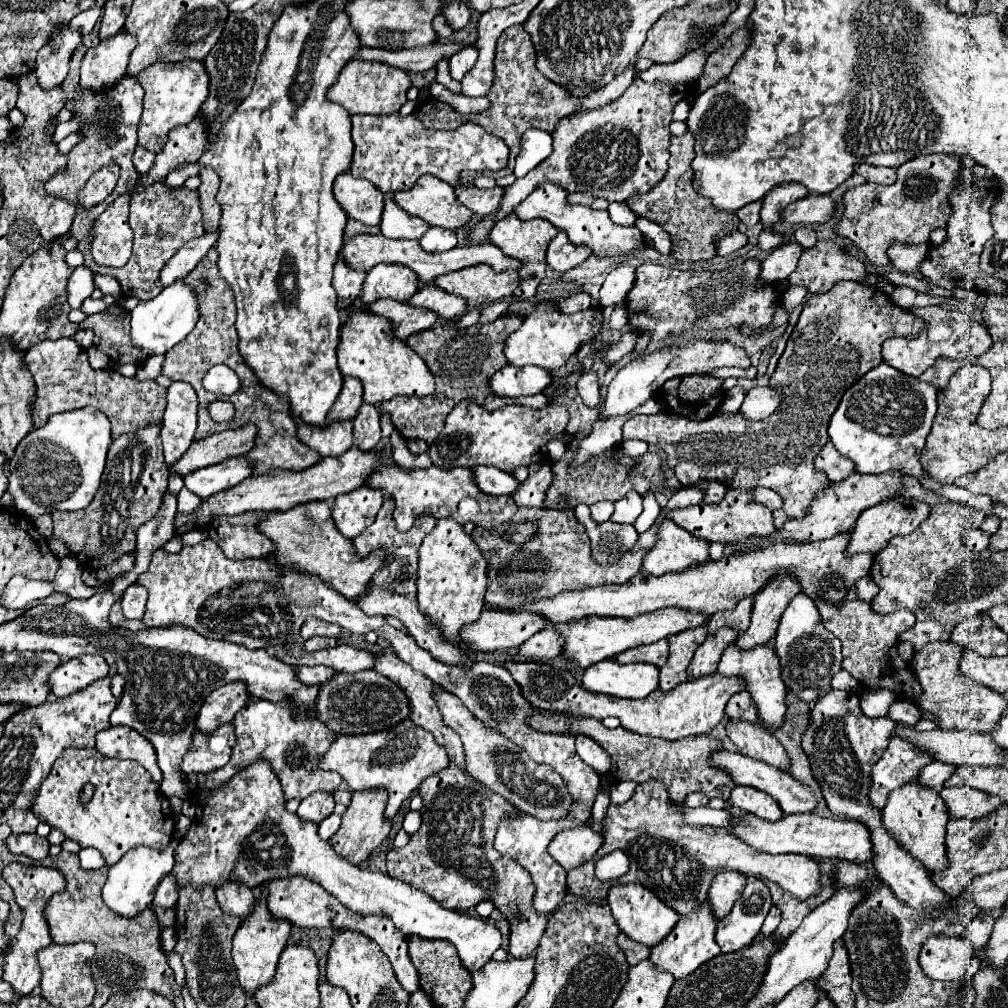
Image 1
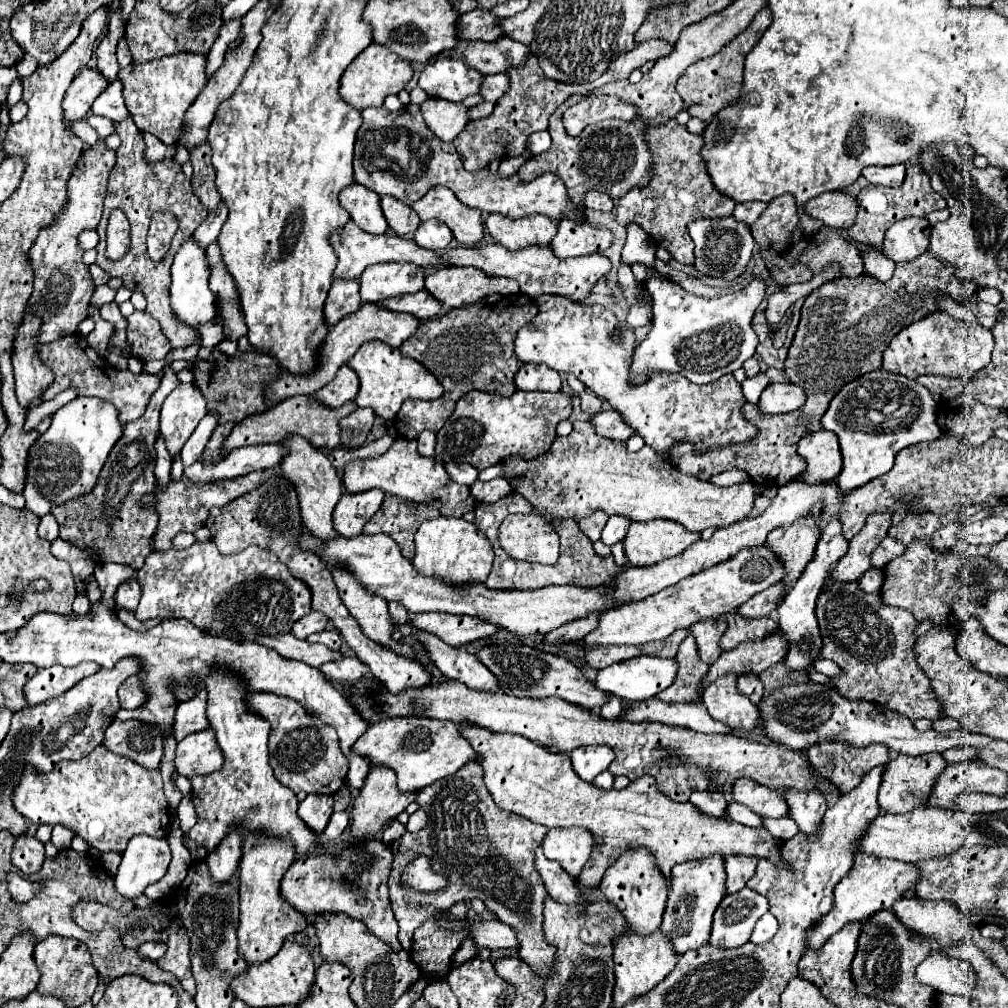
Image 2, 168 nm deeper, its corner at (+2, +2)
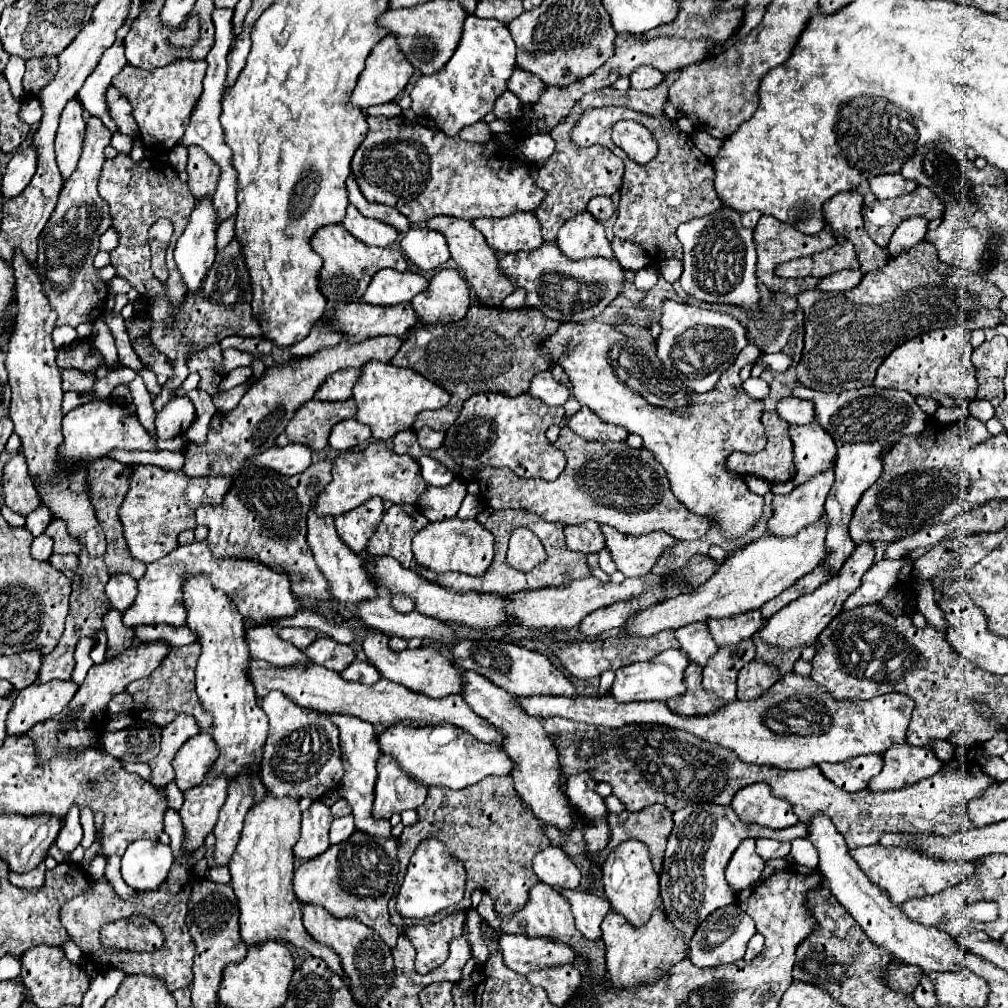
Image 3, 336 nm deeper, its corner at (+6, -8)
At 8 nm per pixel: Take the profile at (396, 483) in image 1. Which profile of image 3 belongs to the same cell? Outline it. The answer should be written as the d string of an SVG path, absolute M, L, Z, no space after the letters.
M372 443L364 451L346 451L334 459L332 481L316 499L318 515L342 515L372 497L380 497L400 505L416 505L426 491L426 481L422 479L420 465L410 455L396 455L384 443Z

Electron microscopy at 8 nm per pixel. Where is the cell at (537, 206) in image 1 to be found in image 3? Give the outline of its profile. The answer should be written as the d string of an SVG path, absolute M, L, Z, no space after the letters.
M366 117L370 131L352 159L352 175L368 201L384 203L404 213L412 223L428 221L434 215L450 215L462 219L478 217L510 217L518 211L534 213L546 199L546 191L534 185L528 167L518 159L482 159L482 145L468 143L458 137L446 137L442 131L432 131L420 123L406 123L402 117Z

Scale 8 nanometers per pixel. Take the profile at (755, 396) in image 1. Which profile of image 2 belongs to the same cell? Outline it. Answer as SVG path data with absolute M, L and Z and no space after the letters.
M772 383L760 397L758 407L764 413L790 413L802 407L806 393L802 387L792 383Z

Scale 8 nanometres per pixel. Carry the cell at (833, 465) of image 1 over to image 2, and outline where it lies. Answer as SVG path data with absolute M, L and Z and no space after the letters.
M816 431L798 441L798 453L806 459L806 469L796 481L820 483L834 479L842 469L842 455L838 437L830 431Z

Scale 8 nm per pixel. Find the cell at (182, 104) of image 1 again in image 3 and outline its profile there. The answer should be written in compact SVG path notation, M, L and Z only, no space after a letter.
M178 59L170 65L158 67L154 71L142 71L138 67L126 65L114 79L112 85L130 101L132 117L140 129L140 141L146 149L172 151L190 121L192 107L202 93L202 77L206 73L206 61Z

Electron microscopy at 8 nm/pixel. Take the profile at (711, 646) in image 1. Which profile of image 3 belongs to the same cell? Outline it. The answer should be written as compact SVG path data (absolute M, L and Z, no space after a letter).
M694 623L676 629L676 639L680 641L680 649L686 651L688 657L700 667L706 667L708 659L718 651L714 639L710 637L710 631L706 629L706 623Z

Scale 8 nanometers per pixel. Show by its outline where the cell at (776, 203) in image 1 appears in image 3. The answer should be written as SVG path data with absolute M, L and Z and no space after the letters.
M762 215L758 225L756 225L756 231L754 231L754 245L756 245L756 253L758 253L758 265L756 265L756 275L758 279L774 293L786 293L786 295L798 295L806 289L814 289L816 281L818 279L782 279L776 275L776 267L780 263L786 263L794 257L806 257L806 255L812 255L816 251L822 251L822 249L828 249L830 245L834 245L836 239L828 233L828 227L824 229L824 237L810 237L790 225L784 225L780 223L776 217L772 215Z

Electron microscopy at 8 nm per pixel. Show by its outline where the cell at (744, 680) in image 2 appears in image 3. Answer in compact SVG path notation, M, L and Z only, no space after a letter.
M750 661L738 673L738 699L750 701L762 697L778 681L778 671L758 661Z

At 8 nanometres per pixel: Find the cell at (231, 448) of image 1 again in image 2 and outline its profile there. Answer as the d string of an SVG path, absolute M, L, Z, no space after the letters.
M308 395L306 397L290 397L282 403L278 403L276 407L272 407L264 413L258 413L258 415L250 415L242 423L238 423L234 427L234 431L228 435L228 439L224 443L224 451L232 451L236 447L256 445L256 443L278 443L286 435L302 435L316 449L334 449L334 447L340 445L338 419L350 415L352 411L356 411L354 401L344 403L342 407L338 407L338 411L330 411L330 407L322 407L318 403L318 399L314 399L314 395L310 395L310 397Z

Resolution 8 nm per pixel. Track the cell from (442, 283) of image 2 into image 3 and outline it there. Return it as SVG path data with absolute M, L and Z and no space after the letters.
M444 267L444 269L440 269L430 279L428 289L422 291L422 293L418 293L412 299L412 307L418 313L420 321L424 321L424 323L450 323L450 321L460 321L466 315L468 307L470 307L470 287L468 287L468 283L462 279L462 275L456 269Z

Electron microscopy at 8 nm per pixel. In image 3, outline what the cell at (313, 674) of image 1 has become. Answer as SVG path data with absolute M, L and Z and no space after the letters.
M366 661L350 663L344 671L340 671L340 675L346 681L356 681L356 683L364 683L364 685L372 685L374 681L380 679L380 673Z

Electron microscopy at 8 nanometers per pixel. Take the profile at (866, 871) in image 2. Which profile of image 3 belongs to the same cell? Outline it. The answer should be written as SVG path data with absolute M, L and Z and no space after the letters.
M876 845L870 847L858 847L850 851L852 859L860 865L862 871L870 871L870 881L878 885L884 893L888 893L890 901L898 907L914 897L928 897L936 895L958 881L964 881L974 873L974 861L960 861L960 863L946 863L946 861L930 861L928 857L922 857L922 853L910 853L908 849L886 849Z

